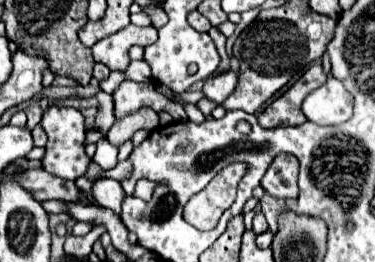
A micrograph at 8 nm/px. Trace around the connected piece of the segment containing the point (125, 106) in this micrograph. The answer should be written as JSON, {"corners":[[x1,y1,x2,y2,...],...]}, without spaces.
{"corners":[[124,80,118,90,112,94,114,96,114,114,116,118,122,118,142,106,150,106,156,112,168,112,174,116,174,120,186,120,186,112,180,104,168,100,160,92,156,92,154,84,138,84,132,80]]}

